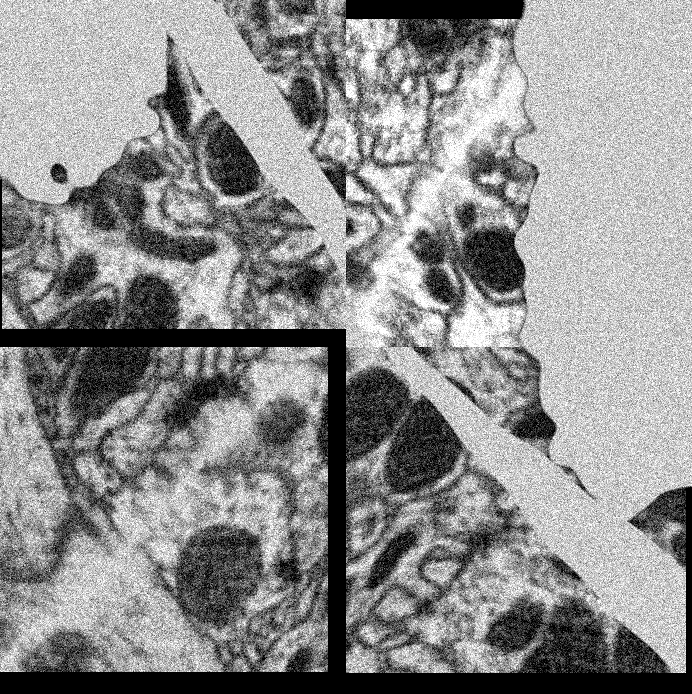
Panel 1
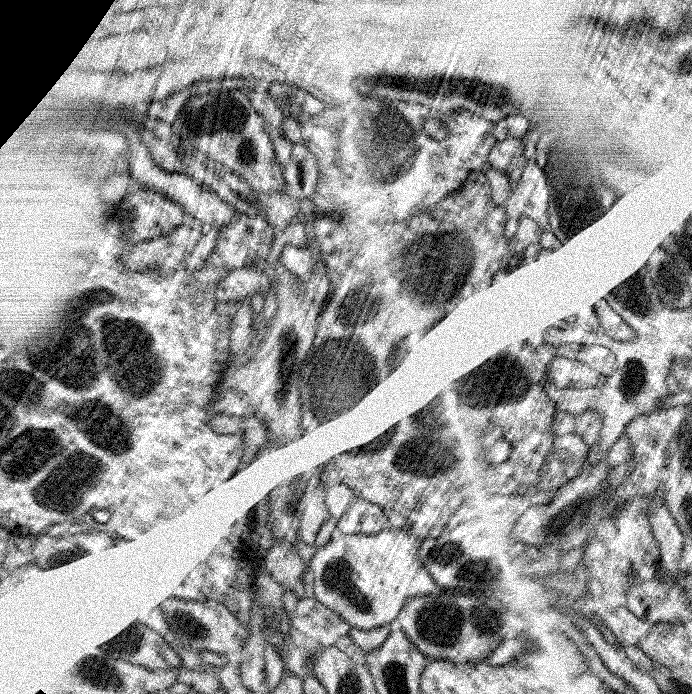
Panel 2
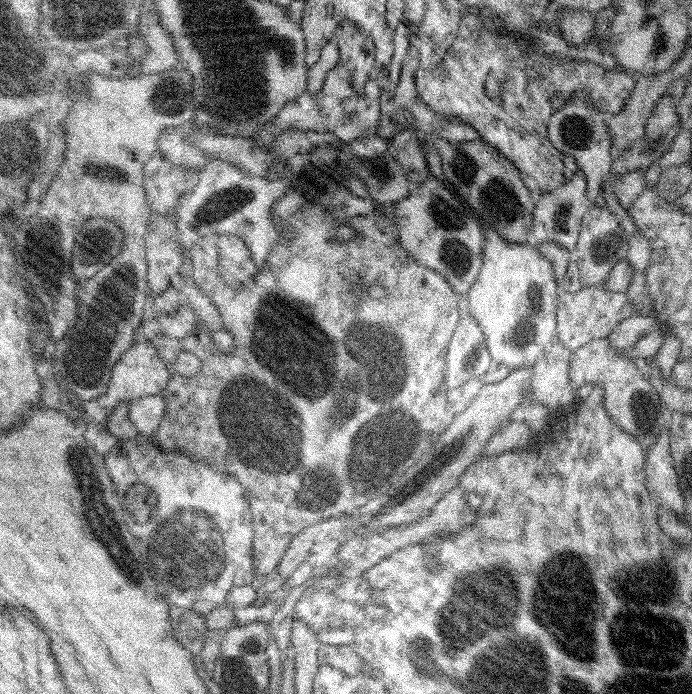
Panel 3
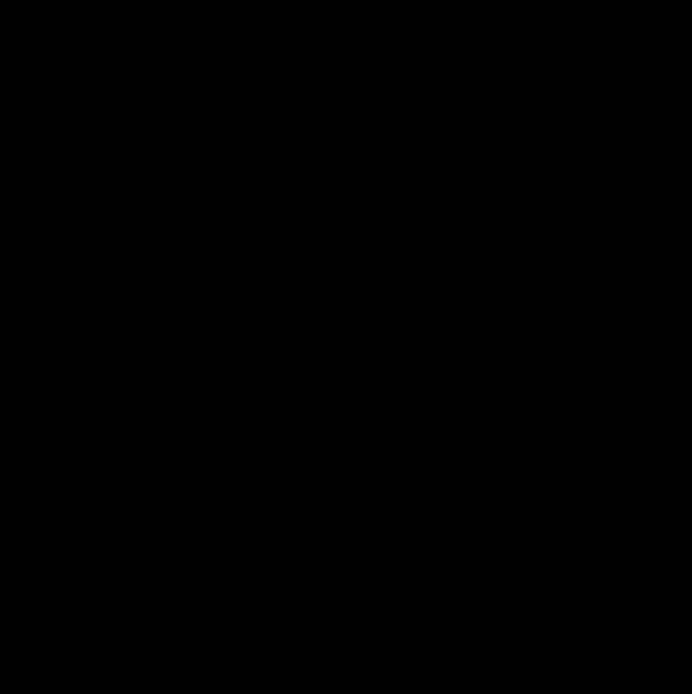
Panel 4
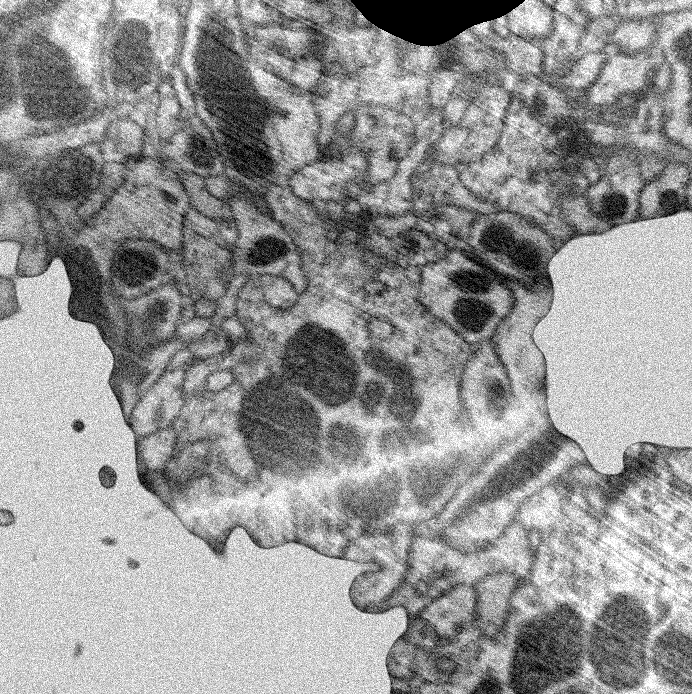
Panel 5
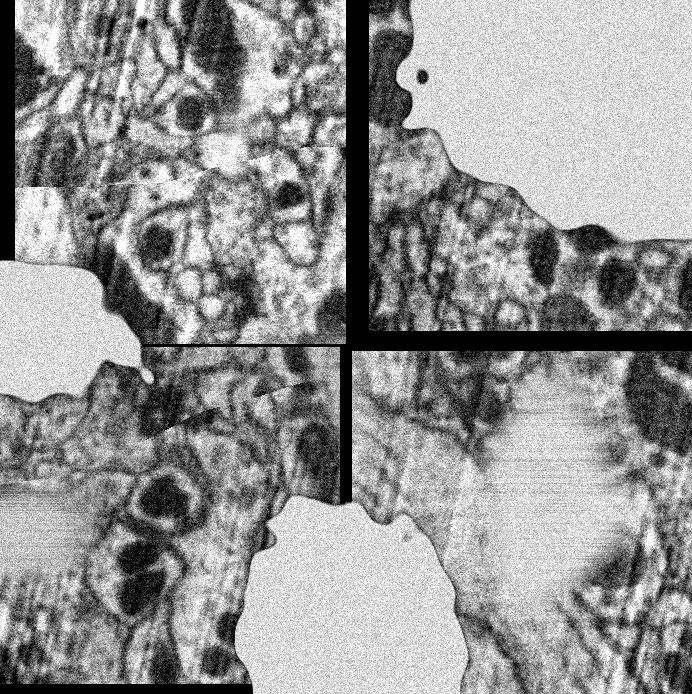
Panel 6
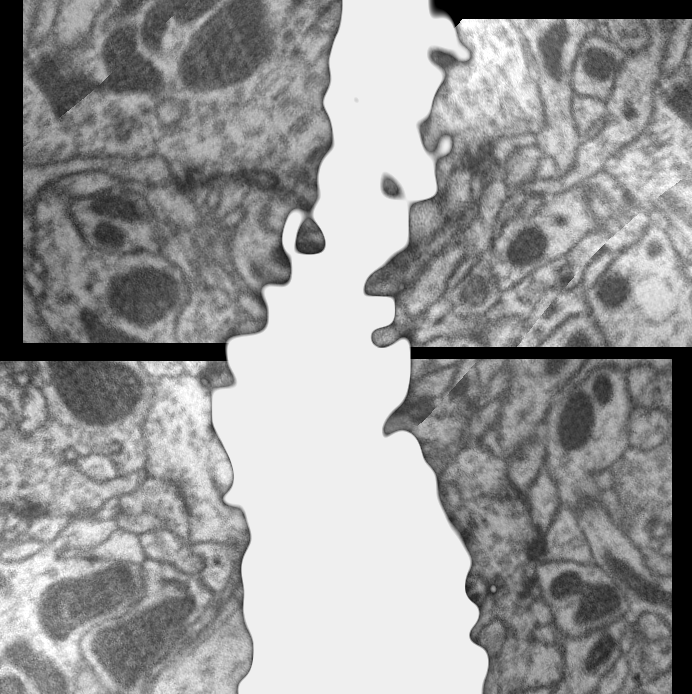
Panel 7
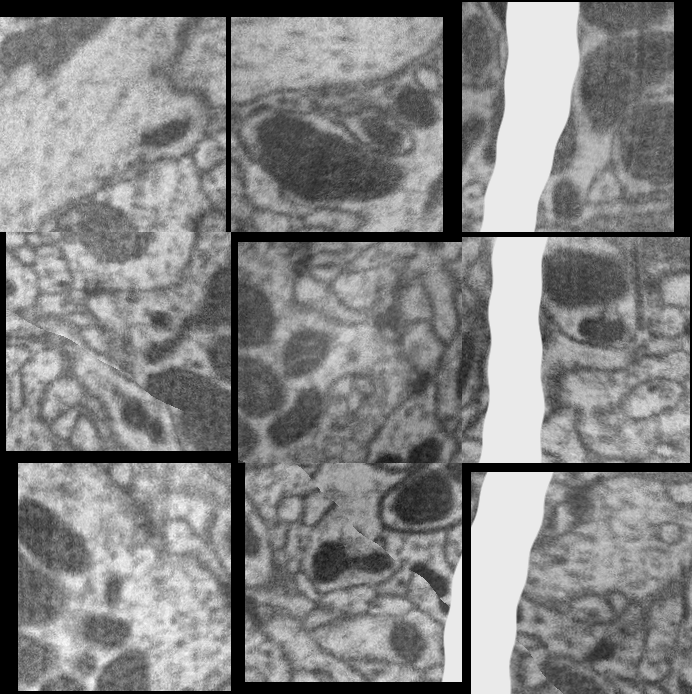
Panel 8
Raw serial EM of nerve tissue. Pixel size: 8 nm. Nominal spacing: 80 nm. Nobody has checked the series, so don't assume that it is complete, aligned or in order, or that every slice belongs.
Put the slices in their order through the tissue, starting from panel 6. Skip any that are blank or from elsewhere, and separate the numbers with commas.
6, 5, 3, 2, 8, 1, 7

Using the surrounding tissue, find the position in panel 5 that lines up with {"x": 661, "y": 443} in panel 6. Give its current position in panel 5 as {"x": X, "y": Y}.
{"x": 273, "y": 464}

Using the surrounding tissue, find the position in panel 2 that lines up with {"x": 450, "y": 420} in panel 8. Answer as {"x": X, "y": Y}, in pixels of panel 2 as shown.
{"x": 531, "y": 537}

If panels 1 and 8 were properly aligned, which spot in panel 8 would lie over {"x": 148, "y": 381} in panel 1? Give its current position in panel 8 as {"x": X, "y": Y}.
{"x": 290, "y": 203}

